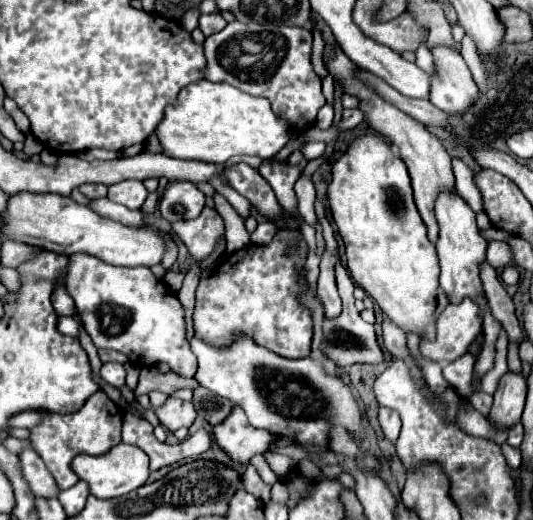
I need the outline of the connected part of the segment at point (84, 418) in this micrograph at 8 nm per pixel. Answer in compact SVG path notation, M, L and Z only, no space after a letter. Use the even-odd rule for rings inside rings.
M101 389L97 393L93 393L85 401L85 405L75 413L61 415L61 413L51 413L45 409L37 409L37 411L43 413L43 419L35 427L29 429L29 433L31 433L29 441L31 441L33 449L37 451L37 455L43 459L45 467L49 469L49 473L53 475L53 479L61 491L73 487L79 481L75 471L71 469L71 461L75 455L79 455L79 453L101 455L121 443L121 423L123 423L121 409Z

